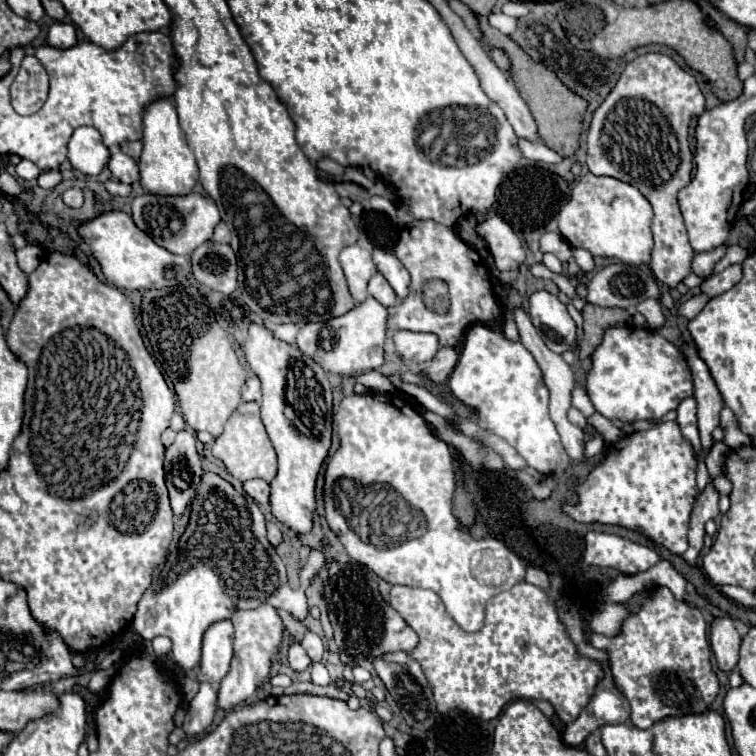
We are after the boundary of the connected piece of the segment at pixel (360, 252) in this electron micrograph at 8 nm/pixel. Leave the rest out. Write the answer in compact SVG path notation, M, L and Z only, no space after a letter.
M354 244L340 252L340 264L344 268L352 298L358 302L366 300L368 280L378 272L376 264L372 262L372 254L368 250L360 248L358 244Z

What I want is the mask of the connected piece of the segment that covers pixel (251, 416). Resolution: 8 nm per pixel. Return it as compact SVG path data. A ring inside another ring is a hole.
M242 402L234 410L234 414L228 418L224 426L224 432L214 440L212 456L222 460L226 470L242 482L252 480L252 478L262 478L270 482L276 476L276 452L260 420L260 406L256 402Z

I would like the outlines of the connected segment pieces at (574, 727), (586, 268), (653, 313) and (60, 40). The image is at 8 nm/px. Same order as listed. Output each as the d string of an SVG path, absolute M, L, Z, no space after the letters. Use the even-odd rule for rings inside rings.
M584 710L584 712L564 730L564 742L566 742L568 746L582 746L584 740L586 740L586 736L590 736L590 732L598 730L602 724L604 724L602 720L598 720L596 716L588 714L588 712Z
M576 248L574 250L574 260L576 260L576 264L580 266L580 270L582 272L592 272L594 270L594 258L592 258L592 254L590 252L586 252L584 248Z
M644 300L642 304L636 306L636 310L646 318L650 330L658 332L664 326L664 322L666 322L666 318L662 314L662 306L660 306L658 300Z
M54 22L48 32L48 44L56 48L70 48L76 44L76 28L70 22Z

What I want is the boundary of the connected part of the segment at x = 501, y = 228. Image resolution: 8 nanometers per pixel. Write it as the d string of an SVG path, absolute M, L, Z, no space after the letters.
M488 216L476 226L476 234L488 242L498 270L518 270L518 266L524 262L526 252L518 236L500 216Z

